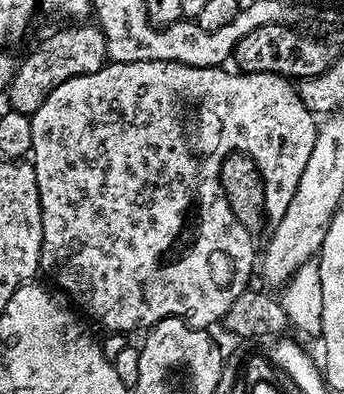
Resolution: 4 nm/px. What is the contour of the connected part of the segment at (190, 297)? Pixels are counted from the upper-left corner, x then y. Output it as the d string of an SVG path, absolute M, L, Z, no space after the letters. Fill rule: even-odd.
M113 61L107 62L106 66L100 68L96 73L84 74L80 77L70 78L62 85L57 86L56 89L48 95L48 100L44 101L40 109L34 112L30 118L30 124L32 125L32 147L30 159L34 165L34 172L36 173L37 189L40 193L40 205L41 205L41 221L44 225L44 237L42 238L42 251L41 261L39 268L55 279L72 298L73 302L77 304L83 312L87 311L96 322L102 327L107 327L105 330L110 333L131 333L130 331L138 331L141 329L149 329L164 318L179 317L192 328L210 329L211 326L217 324L220 321L220 289L214 285L214 277L210 275L210 267L206 267L206 251L208 251L208 243L210 239L214 239L216 243L220 241L226 225L228 225L228 219L230 219L231 207L227 203L226 195L222 189L221 183L221 169L222 163L226 160L231 153L242 152L246 155L250 155L252 161L259 166L262 171L263 181L265 184L266 192L266 215L271 220L277 221L284 217L288 211L288 205L292 202L292 197L296 195L297 185L300 184L301 173L304 172L304 167L308 163L308 157L312 154L312 147L316 142L318 133L319 120L316 118L314 112L308 109L308 105L304 103L301 96L298 95L297 86L291 80L287 79L284 75L273 75L272 73L252 73L251 75L245 73L232 73L226 71L224 67L200 67L200 66L188 66L183 63L173 63L172 61L132 61L131 63L115 63Z

